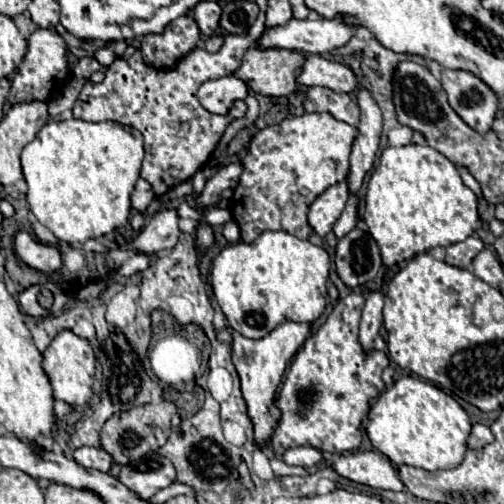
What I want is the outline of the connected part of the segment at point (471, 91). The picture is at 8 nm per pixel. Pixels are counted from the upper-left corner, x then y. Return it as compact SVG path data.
M441 72L443 90L449 96L451 108L461 116L461 120L475 132L489 132L491 124L499 112L495 92L469 72Z

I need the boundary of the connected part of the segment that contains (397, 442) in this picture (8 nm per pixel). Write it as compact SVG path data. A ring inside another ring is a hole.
M403 376L371 406L365 430L371 444L397 466L407 464L423 470L457 468L467 452L471 418L457 400L435 384L415 376Z

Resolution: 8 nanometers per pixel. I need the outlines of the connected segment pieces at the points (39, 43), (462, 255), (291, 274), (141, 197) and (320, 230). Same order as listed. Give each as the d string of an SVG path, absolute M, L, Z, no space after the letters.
M37 28L31 38L27 40L27 54L23 58L23 64L19 66L17 74L11 80L11 92L7 96L9 104L23 102L23 100L39 100L49 102L58 86L65 86L65 78L69 76L67 66L67 46L63 36L57 30L43 30Z
M475 236L463 240L463 242L457 242L453 246L447 248L447 256L445 256L445 262L451 264L451 266L457 266L457 268L471 268L471 262L473 258L483 250L483 242Z
M263 232L253 244L229 244L211 268L211 286L227 324L245 338L263 338L283 322L315 322L327 306L329 254L287 232Z
M139 178L139 180L137 180L137 186L135 186L135 192L131 194L131 206L133 206L135 210L143 212L143 210L151 204L153 198L155 198L155 192L153 192L151 184L147 184L147 180Z
M339 182L333 184L331 188L327 188L309 208L309 224L313 226L315 234L325 236L327 232L331 232L335 220L341 216L345 204L347 204L347 182Z

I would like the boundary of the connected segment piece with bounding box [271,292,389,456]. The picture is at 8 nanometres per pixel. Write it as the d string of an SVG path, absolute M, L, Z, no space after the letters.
M351 292L341 298L333 306L325 324L319 326L295 354L277 396L277 406L283 412L271 438L277 456L295 446L313 446L331 454L359 448L361 422L369 412L369 402L383 392L385 384L381 372L389 366L389 358L383 350L363 352L359 344L363 302L365 298L361 292Z

